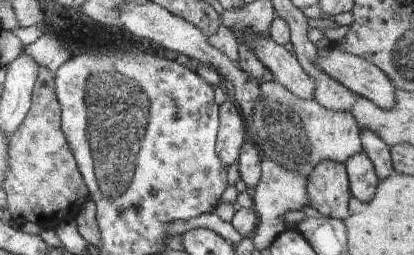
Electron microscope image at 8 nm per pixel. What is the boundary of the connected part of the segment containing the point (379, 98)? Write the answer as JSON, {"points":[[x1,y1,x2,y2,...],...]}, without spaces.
{"points":[[330,46,327,57,320,57,317,66,329,77,343,83,359,96,372,101,381,109,395,107,395,91,391,79,365,58,345,53]]}

